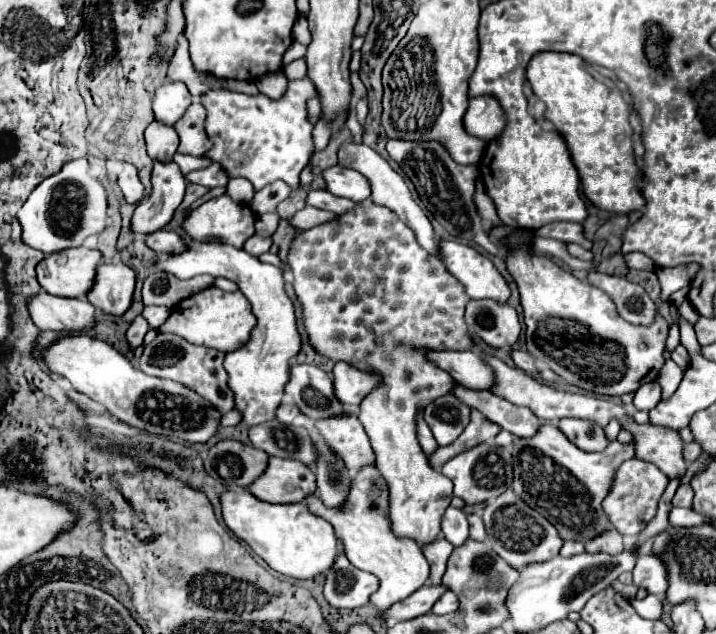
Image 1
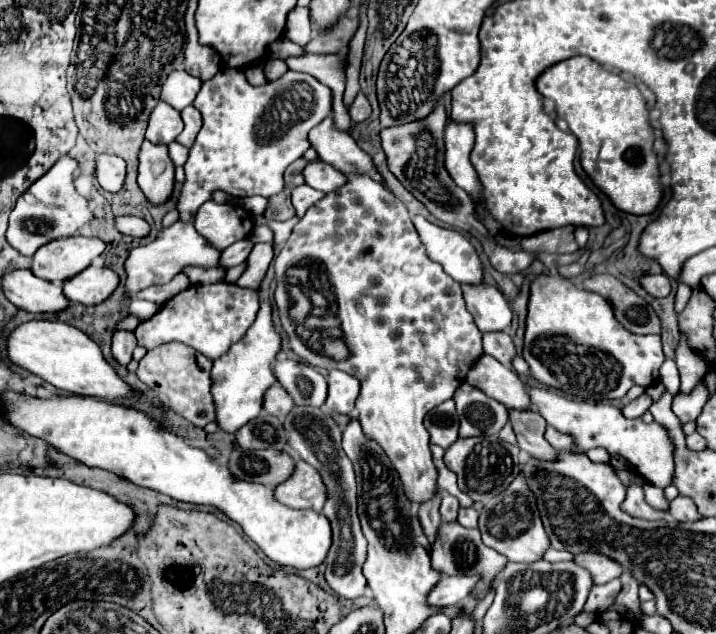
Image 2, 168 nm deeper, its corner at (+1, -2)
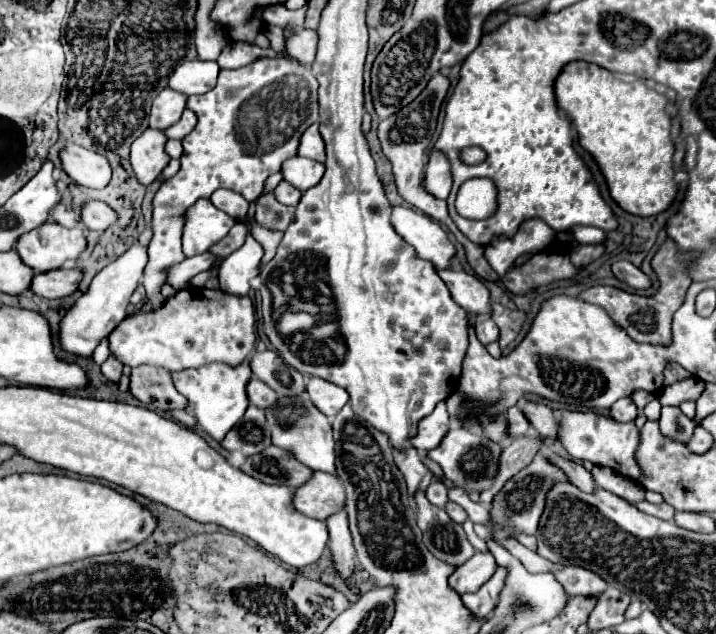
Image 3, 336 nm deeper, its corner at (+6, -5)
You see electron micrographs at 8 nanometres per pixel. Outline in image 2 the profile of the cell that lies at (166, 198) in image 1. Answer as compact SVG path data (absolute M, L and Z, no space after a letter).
M143 141L139 149L139 175L137 183L151 203L159 205L169 199L173 191L175 165L167 153L167 145Z

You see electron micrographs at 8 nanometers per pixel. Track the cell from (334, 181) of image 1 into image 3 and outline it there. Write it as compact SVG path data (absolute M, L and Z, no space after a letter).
M294 156L292 160L286 160L282 164L282 176L286 182L290 182L296 188L300 188L302 192L306 192L308 188L316 186L320 182L320 178L324 176L324 164L302 158L302 156Z

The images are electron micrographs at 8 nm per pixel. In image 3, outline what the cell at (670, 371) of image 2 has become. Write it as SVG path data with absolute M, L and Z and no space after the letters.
M662 408L660 430L664 432L664 436L670 436L672 440L680 440L686 444L692 438L694 424L680 412L680 408Z

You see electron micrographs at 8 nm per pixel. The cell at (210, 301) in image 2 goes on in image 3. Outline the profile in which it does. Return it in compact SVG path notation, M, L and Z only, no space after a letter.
M184 288L178 290L156 312L124 318L110 334L110 352L122 364L156 364L170 372L198 368L210 362L240 364L254 352L256 312L248 296L234 296L224 290Z

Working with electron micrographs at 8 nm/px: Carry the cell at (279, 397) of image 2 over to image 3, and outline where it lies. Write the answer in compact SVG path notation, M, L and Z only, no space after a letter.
M252 378L250 382L248 382L248 400L250 400L250 404L252 406L256 406L256 408L262 408L262 410L266 410L266 408L270 408L272 404L276 404L276 400L278 400L278 394L272 390L272 388L268 388L262 380L258 380L258 378Z

